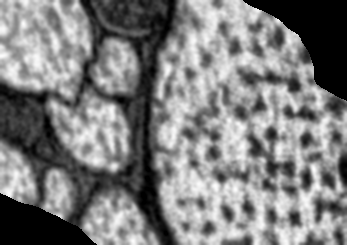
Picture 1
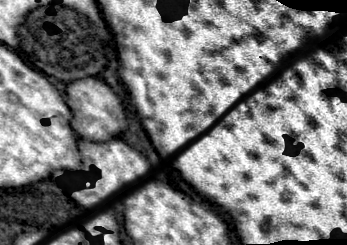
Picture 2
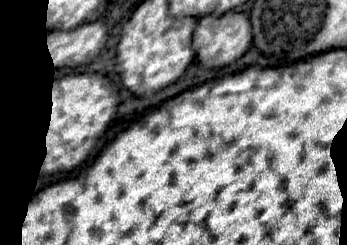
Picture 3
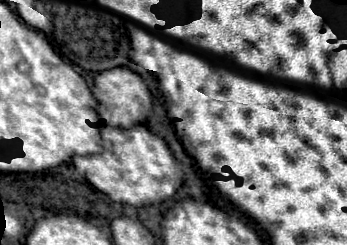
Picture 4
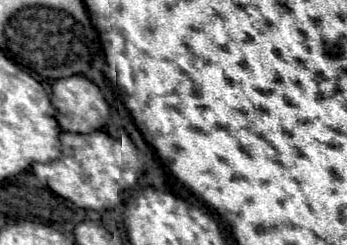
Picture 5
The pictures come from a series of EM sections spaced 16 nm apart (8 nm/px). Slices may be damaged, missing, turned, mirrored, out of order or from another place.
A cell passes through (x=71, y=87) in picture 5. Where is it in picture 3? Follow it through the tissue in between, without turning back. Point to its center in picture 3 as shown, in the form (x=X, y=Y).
(x=216, y=44)

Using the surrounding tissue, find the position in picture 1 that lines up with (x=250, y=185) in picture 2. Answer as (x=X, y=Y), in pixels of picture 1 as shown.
(x=209, y=237)

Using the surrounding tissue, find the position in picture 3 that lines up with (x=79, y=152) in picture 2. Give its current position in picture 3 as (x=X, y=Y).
(x=184, y=17)

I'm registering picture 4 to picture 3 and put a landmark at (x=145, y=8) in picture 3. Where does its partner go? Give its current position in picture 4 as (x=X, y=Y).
(x=94, y=179)

